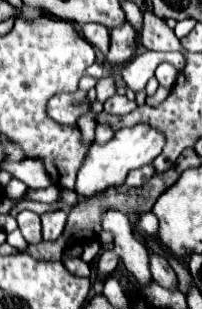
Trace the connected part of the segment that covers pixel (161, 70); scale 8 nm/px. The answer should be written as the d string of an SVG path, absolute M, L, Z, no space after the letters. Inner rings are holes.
M164 62L164 64L160 64L156 68L156 80L160 82L160 86L164 86L168 90L174 86L176 76L178 76L178 70L172 64L168 64L168 62Z

